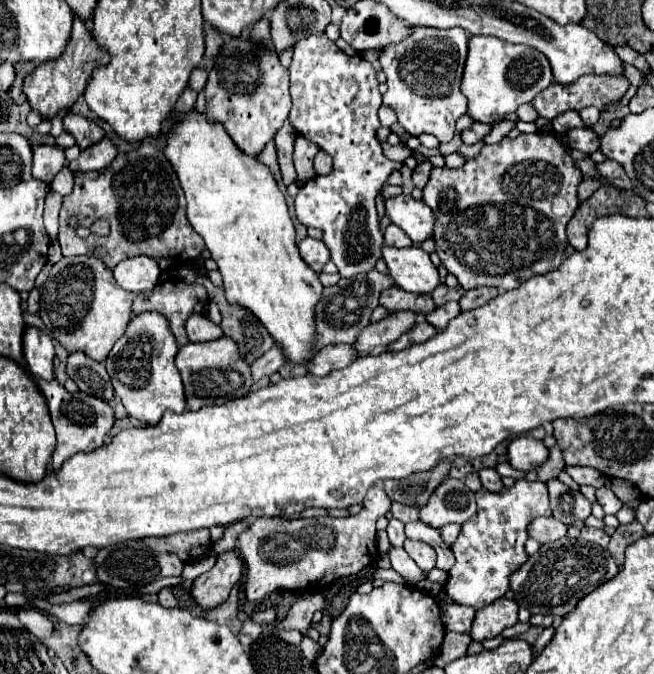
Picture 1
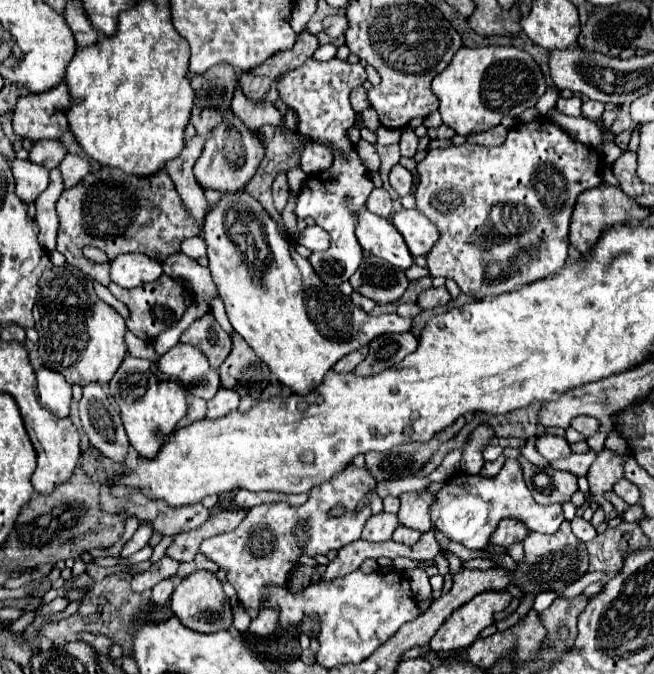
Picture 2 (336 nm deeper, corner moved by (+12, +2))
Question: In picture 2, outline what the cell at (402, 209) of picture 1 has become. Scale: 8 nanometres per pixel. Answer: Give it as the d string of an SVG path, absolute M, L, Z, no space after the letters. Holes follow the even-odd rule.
M402 208L400 212L392 214L390 220L402 234L412 256L426 256L426 252L430 252L430 248L438 240L438 228L418 210Z

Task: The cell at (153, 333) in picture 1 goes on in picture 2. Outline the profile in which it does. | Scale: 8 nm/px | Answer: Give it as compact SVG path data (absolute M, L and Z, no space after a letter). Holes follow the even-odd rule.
M126 356L120 368L116 370L114 378L108 384L110 394L114 396L116 404L120 406L122 422L130 444L138 450L142 458L152 458L164 436L172 434L178 420L186 414L186 394L176 380L160 380L154 374L154 366L148 360Z

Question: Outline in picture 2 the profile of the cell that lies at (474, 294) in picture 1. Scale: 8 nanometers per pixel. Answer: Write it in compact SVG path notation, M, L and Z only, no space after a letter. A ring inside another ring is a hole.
M440 286L440 288L424 290L424 292L418 296L418 306L420 306L420 308L436 308L436 306L446 306L450 300L452 300L452 296L450 296L450 292L446 290L446 286Z

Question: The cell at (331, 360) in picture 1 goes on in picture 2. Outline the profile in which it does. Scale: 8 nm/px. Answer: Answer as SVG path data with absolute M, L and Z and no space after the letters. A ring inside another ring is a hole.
M364 346L364 348L358 348L356 352L352 352L352 354L348 354L348 356L344 356L344 358L340 358L336 364L334 364L334 372L352 372L364 358L366 358L366 354L368 354L368 346Z

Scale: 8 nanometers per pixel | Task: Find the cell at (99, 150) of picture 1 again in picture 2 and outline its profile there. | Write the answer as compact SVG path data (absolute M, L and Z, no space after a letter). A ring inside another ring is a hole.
M66 154L66 158L60 162L58 168L60 168L62 178L64 178L64 188L72 188L90 172L90 162L86 158Z

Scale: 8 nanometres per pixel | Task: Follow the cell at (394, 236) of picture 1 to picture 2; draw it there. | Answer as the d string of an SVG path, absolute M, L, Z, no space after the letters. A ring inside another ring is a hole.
M374 188L366 206L370 212L374 212L380 218L390 218L392 214L392 200L384 188Z

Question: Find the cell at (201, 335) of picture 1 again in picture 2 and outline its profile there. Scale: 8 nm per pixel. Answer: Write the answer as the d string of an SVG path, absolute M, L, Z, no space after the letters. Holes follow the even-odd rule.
M206 314L200 320L196 320L180 336L180 342L200 348L206 354L212 368L218 368L232 350L230 334L220 328L220 324L214 320L212 314Z

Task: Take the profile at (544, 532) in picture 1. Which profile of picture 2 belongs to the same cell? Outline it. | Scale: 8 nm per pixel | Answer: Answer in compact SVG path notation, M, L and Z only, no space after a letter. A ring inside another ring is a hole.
M504 518L496 532L492 534L492 544L496 546L508 546L512 542L524 540L528 536L528 528L524 528L524 524L520 524L520 520L516 518Z

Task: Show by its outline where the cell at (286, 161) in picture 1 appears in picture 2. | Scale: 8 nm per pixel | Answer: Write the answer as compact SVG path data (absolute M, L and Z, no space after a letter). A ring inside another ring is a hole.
M280 172L272 184L272 198L274 198L274 206L278 210L284 208L286 200L288 200L288 182L286 182L286 174Z

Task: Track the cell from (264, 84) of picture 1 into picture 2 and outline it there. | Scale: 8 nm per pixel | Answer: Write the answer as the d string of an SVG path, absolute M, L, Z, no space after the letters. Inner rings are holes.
M230 110L228 116L212 130L208 136L200 160L194 166L194 176L202 186L218 192L238 192L254 176L256 168L264 158L264 144L256 134L252 134L244 122Z

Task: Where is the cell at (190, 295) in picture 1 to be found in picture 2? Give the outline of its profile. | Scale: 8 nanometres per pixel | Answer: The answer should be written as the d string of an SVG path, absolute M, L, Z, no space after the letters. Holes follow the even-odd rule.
M162 274L154 284L142 284L140 288L124 290L124 288L120 288L116 284L110 284L108 290L120 302L124 302L128 306L128 310L130 310L130 320L126 322L128 330L132 334L136 334L138 338L146 340L146 342L152 342L160 332L172 328L180 320L180 316L188 308L188 304L192 302L192 294L184 288L184 284L174 280L172 276L166 276L166 274Z

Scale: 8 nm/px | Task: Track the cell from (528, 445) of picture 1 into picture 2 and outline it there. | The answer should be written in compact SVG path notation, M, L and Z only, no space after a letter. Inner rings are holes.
M546 434L546 436L536 438L536 450L538 450L538 454L542 454L548 462L558 460L558 458L566 458L566 456L572 454L570 444L568 444L564 438L552 436L552 434Z

